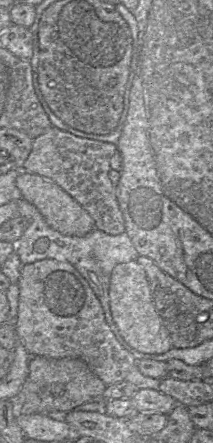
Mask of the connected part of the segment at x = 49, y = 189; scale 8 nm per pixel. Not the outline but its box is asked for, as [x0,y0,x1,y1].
[16,171,95,237]

